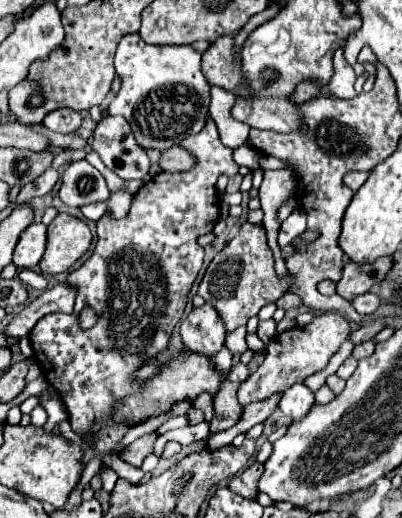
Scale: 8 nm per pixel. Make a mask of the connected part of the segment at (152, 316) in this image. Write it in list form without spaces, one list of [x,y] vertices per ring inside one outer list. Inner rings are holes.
[[[212,119],[206,121],[206,127],[202,129],[202,133],[196,133],[194,137],[186,137],[186,141],[182,141],[182,147],[190,149],[190,153],[196,155],[196,159],[198,159],[196,167],[194,167],[192,171],[186,171],[186,173],[158,173],[158,175],[152,177],[148,183],[144,183],[144,187],[134,195],[130,213],[128,213],[124,219],[118,219],[118,221],[116,221],[116,219],[110,219],[110,217],[102,217],[102,221],[96,223],[96,247],[94,247],[94,253],[90,255],[90,259],[84,261],[84,265],[82,265],[80,269],[76,269],[74,273],[70,273],[70,277],[68,277],[68,281],[66,281],[66,283],[70,283],[70,285],[74,285],[74,287],[78,289],[78,297],[76,297],[74,311],[72,311],[70,315],[64,315],[64,313],[46,315],[46,317],[42,317],[42,319],[36,323],[36,327],[30,331],[30,343],[32,343],[32,349],[34,349],[36,361],[38,361],[40,369],[42,369],[44,379],[48,379],[50,387],[62,397],[62,401],[64,401],[64,405],[66,405],[66,411],[68,411],[68,421],[70,421],[70,425],[72,425],[72,431],[74,431],[76,435],[84,437],[84,435],[88,433],[88,429],[94,425],[94,421],[98,421],[98,419],[102,421],[100,433],[98,433],[98,435],[92,435],[92,433],[90,433],[90,437],[94,437],[94,449],[96,449],[98,453],[110,451],[110,449],[128,433],[130,425],[126,425],[126,423],[116,423],[116,421],[112,421],[112,417],[110,417],[112,407],[114,407],[114,401],[118,401],[118,399],[122,399],[122,397],[126,397],[126,395],[132,395],[132,393],[140,391],[140,385],[142,385],[142,383],[140,383],[138,379],[134,379],[132,373],[134,373],[146,359],[154,357],[156,353],[160,353],[160,351],[164,351],[164,349],[168,347],[170,333],[172,333],[172,329],[176,327],[176,323],[180,321],[180,317],[184,315],[184,307],[186,307],[186,303],[188,303],[188,293],[190,293],[190,289],[192,289],[192,283],[194,283],[194,279],[196,279],[200,267],[202,267],[204,249],[196,243],[196,239],[198,239],[200,235],[210,233],[212,227],[214,227],[214,223],[218,221],[218,203],[220,203],[220,201],[218,201],[218,191],[216,191],[216,179],[218,179],[222,173],[226,173],[226,175],[236,175],[236,173],[238,173],[238,165],[236,165],[234,159],[232,159],[232,149],[228,149],[228,147],[224,147],[224,145],[220,143],[218,129],[216,129],[216,125],[214,125]],[[86,305],[92,307],[92,309],[100,315],[98,323],[96,323],[90,331],[82,331],[82,329],[78,327],[78,313],[80,313],[82,307],[86,307]]]

